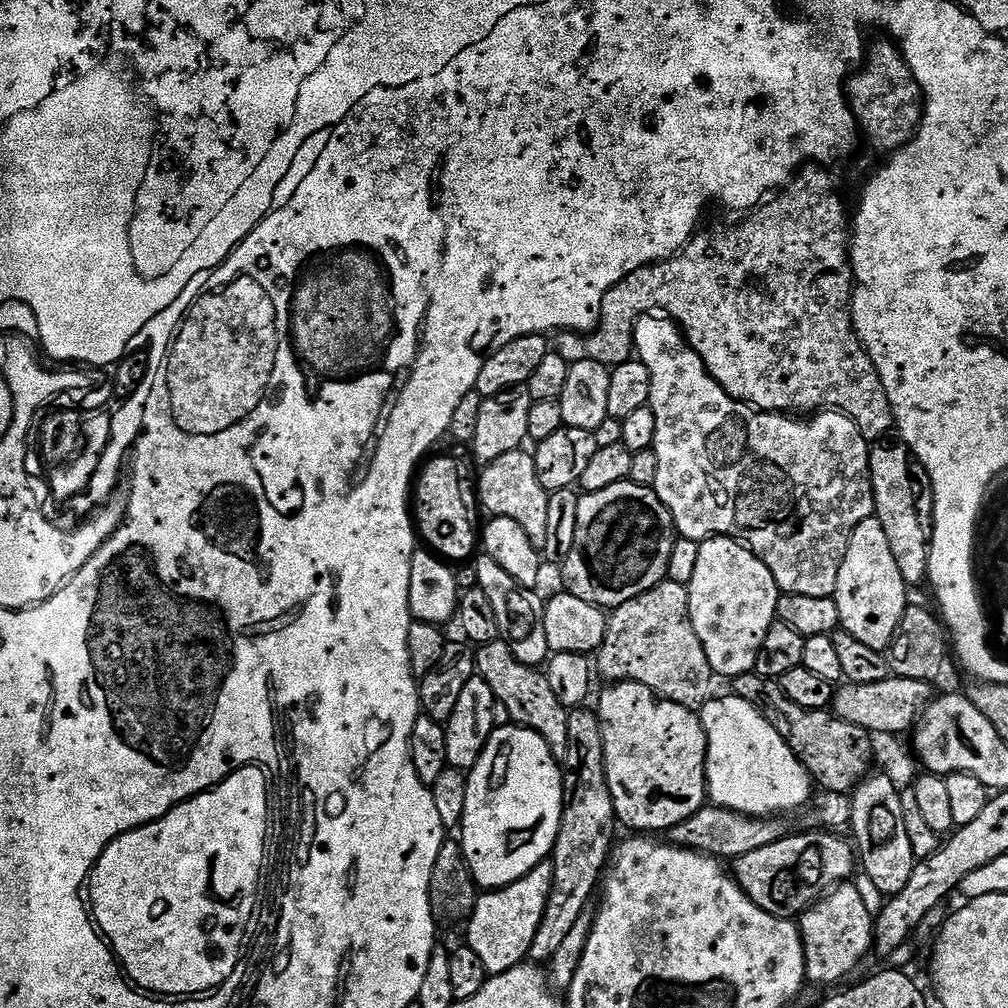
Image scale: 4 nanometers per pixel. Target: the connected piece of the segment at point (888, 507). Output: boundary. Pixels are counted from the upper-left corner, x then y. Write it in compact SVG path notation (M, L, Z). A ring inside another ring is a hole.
M881 438L871 445L868 454L868 469L872 475L872 489L874 490L874 506L876 507L875 516L878 518L878 522L882 522L882 530L886 530L886 538L890 542L890 550L894 554L894 563L898 565L898 571L902 573L902 578L910 586L916 586L916 584L924 584L928 578L928 549L930 547L930 536L926 531L926 524L920 521L920 512L916 509L916 488L912 485L912 464L910 459L910 453L908 451L908 445L899 438Z

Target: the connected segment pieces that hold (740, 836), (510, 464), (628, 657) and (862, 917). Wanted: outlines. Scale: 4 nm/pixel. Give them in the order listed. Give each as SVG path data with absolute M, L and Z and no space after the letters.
M705 806L697 810L686 822L671 829L670 840L678 848L691 848L706 856L715 856L724 862L734 862L739 856L750 854L750 850L762 850L770 842L780 840L786 834L786 828L776 818L757 818L743 816L725 808Z
M517 450L510 454L502 454L502 458L494 458L494 462L483 465L480 476L480 504L488 511L489 517L501 516L518 522L530 542L543 549L546 546L546 525L548 517L549 492L538 482L536 458L531 451Z
M665 579L657 588L614 609L608 621L608 633L598 649L599 656L598 672L605 676L605 681L633 680L635 684L646 686L656 693L661 700L669 700L693 710L699 709L713 695L714 673L706 658L706 650L702 650L702 642L698 642L698 634L694 634L694 626L690 622L687 587L673 580Z
M855 883L833 888L823 900L799 917L798 927L804 943L806 980L812 984L836 984L844 980L874 948L874 917L862 902Z

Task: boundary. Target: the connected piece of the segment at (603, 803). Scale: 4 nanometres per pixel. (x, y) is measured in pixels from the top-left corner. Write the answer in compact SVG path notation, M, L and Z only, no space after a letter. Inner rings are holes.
M591 707L573 708L568 713L566 722L568 753L562 761L564 771L564 809L560 819L560 829L556 845L552 848L550 863L552 866L552 889L548 895L548 905L538 926L538 934L534 934L534 942L528 951L528 960L537 966L547 965L554 958L555 952L562 947L562 941L574 930L574 922L589 907L588 899L597 895L602 884L602 873L610 863L610 857L617 843L616 828L618 821L614 810L614 798L610 794L610 786L606 778L606 762L604 761L604 743L602 742L602 726L600 719Z

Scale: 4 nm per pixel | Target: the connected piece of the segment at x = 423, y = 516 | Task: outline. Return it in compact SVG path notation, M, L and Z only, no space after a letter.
M448 456L431 460L419 469L418 479L414 484L414 520L418 525L419 535L423 543L425 540L429 544L425 545L445 561L467 561L467 556L471 557L477 551L478 528L472 525L472 512L468 509L464 484L460 481L460 468Z

